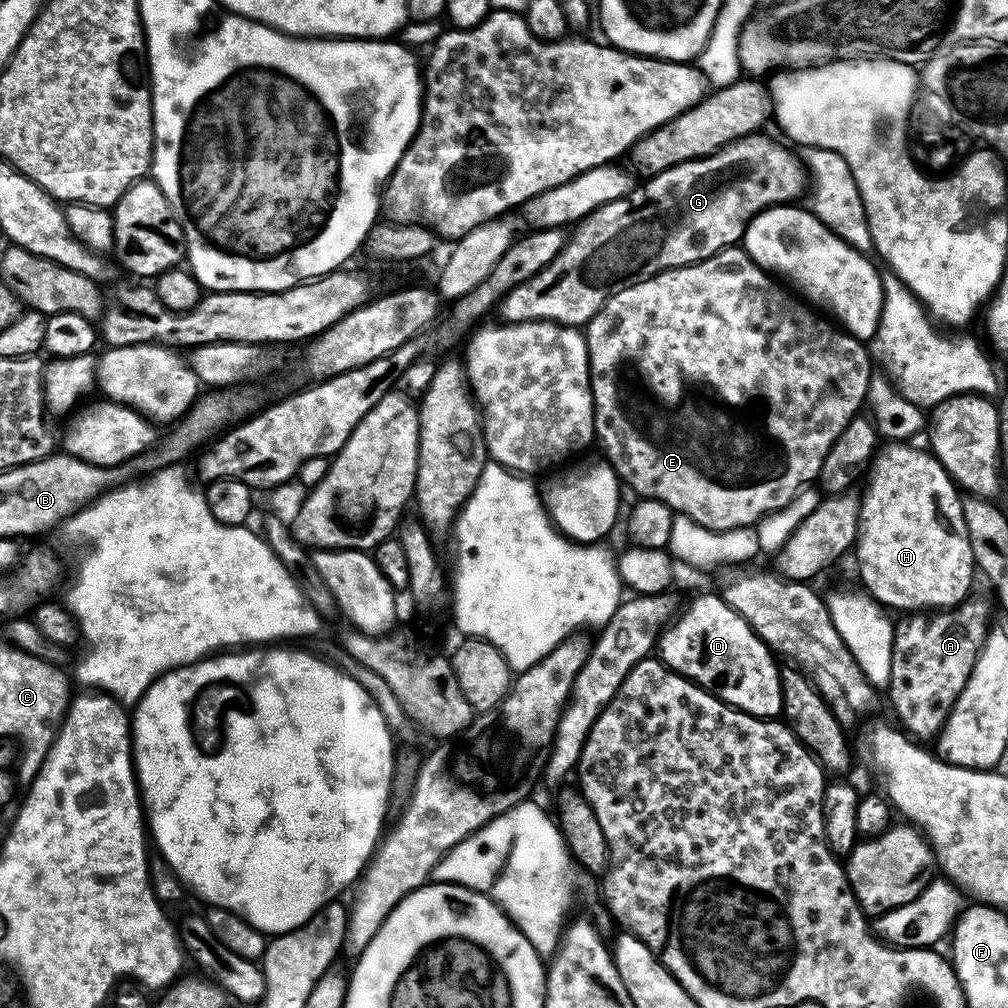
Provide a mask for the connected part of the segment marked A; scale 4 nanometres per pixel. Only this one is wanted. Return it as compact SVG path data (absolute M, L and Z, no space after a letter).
M968 598L963 604L951 609L941 611L933 620L927 620L924 614L908 614L904 621L896 624L896 637L894 638L894 650L892 651L893 669L909 672L912 676L893 675L892 683L887 689L886 695L892 699L892 708L896 711L898 719L904 723L903 731L909 737L920 742L939 735L941 728L948 721L948 713L956 699L966 690L968 679L974 674L974 666L980 657L980 651L988 640L988 634L993 627L992 608L984 600Z

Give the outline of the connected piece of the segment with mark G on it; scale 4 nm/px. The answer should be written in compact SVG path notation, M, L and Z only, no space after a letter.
M764 134L747 136L741 140L736 140L732 144L727 144L720 152L713 152L710 156L703 156L700 160L691 160L677 168L666 170L661 176L651 177L644 185L637 187L626 198L622 198L618 202L606 205L597 212L587 216L580 221L575 229L576 237L571 237L570 242L565 243L563 249L554 262L550 262L550 266L546 266L546 270L542 270L530 282L526 282L522 286L518 286L511 292L509 296L505 296L502 301L504 307L503 319L513 324L527 324L531 320L543 320L550 324L562 324L569 328L579 329L581 326L587 326L592 323L592 319L599 314L601 308L608 303L611 296L616 296L622 290L626 290L630 286L640 284L644 280L648 280L651 276L657 276L659 272L668 272L671 268L688 268L692 264L700 264L703 260L709 260L712 256L716 256L719 252L724 252L727 248L735 248L743 241L744 235L748 233L748 226L756 217L767 212L770 208L778 208L781 206L791 205L804 192L804 187L809 187L810 176L806 171L806 165L799 155L796 156L791 152L791 147L783 148L780 144L775 144L772 140L767 140Z

